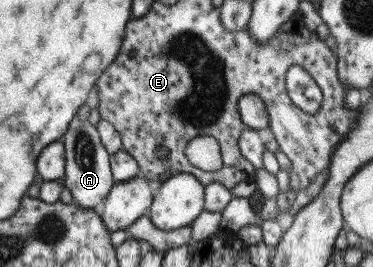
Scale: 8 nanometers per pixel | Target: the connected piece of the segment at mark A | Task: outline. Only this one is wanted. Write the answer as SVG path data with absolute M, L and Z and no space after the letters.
M75 114L70 119L68 128L61 136L60 142L63 144L63 158L65 159L63 185L70 191L72 202L82 209L99 209L114 182L109 167L110 155L100 143L97 127L90 124L88 119L82 120Z

